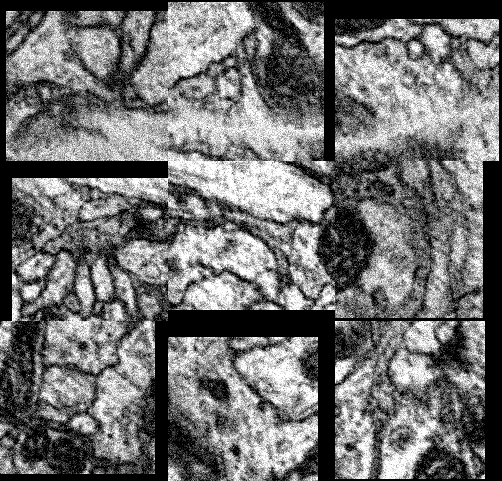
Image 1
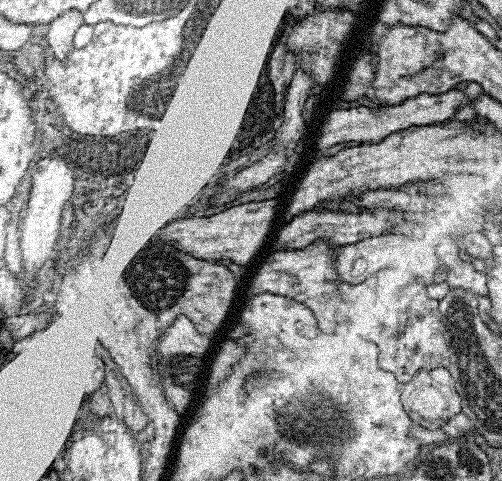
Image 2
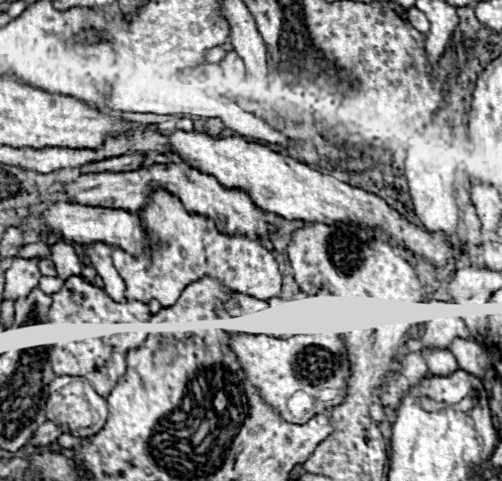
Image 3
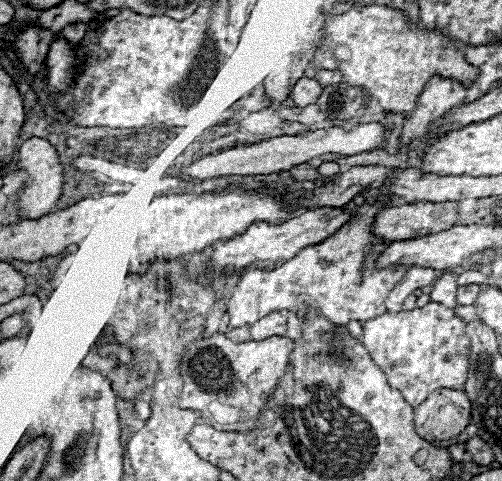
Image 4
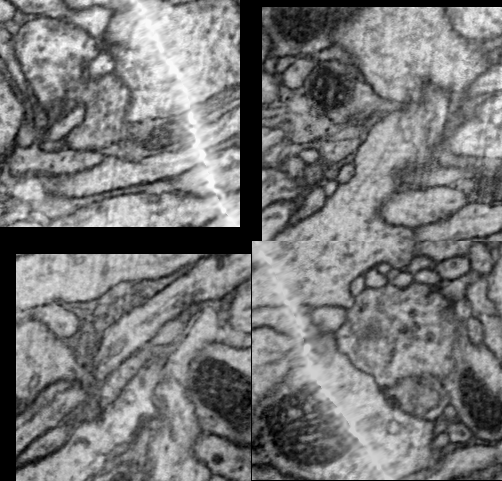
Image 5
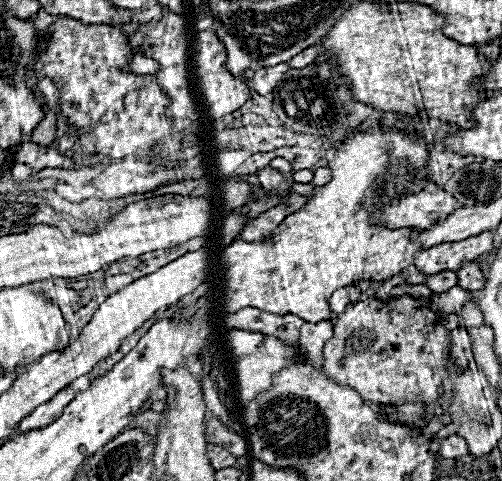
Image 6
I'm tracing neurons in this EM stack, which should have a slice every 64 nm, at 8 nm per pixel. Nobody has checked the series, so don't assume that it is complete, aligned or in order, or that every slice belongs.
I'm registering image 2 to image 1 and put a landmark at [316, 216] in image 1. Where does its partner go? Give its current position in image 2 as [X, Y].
[203, 250]

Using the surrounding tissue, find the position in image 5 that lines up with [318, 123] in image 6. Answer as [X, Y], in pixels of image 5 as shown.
[347, 118]

